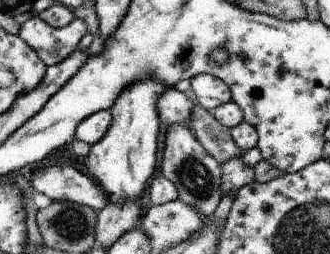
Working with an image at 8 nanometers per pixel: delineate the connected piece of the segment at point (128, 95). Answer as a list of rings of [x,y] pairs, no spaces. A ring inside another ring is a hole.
[[[148,77],[128,85],[116,97],[110,113],[112,123],[106,135],[96,144],[92,144],[84,161],[94,181],[108,195],[108,204],[124,203],[124,201],[139,201],[148,183],[148,179],[156,173],[158,163],[158,135],[160,135],[160,119],[156,111],[156,101],[166,91],[164,83]]]

